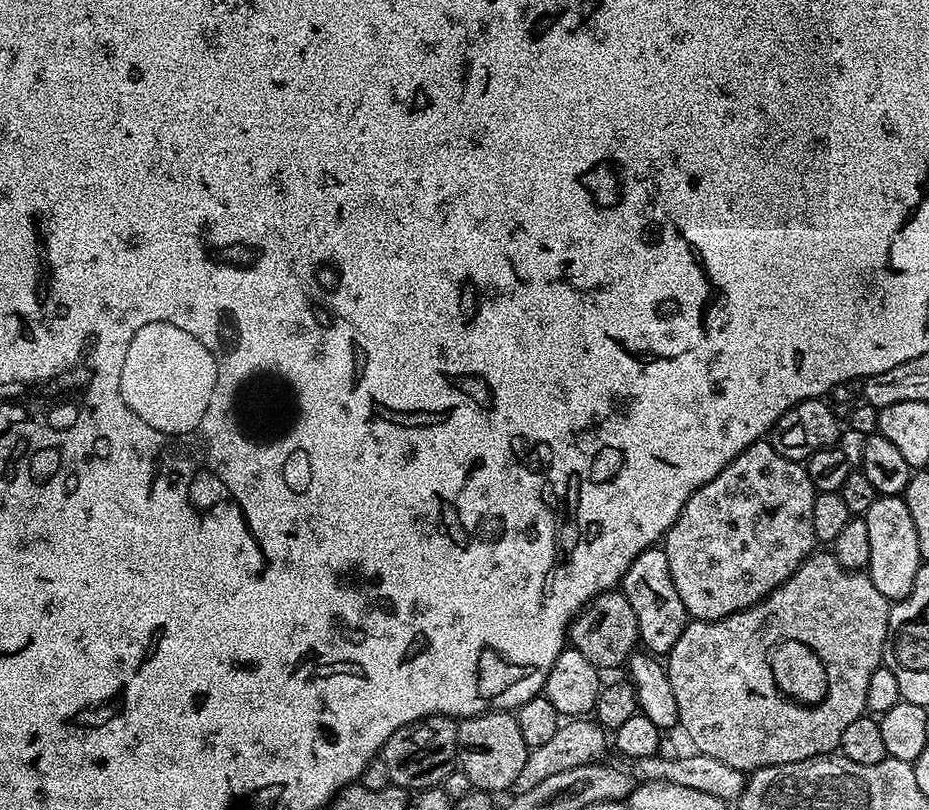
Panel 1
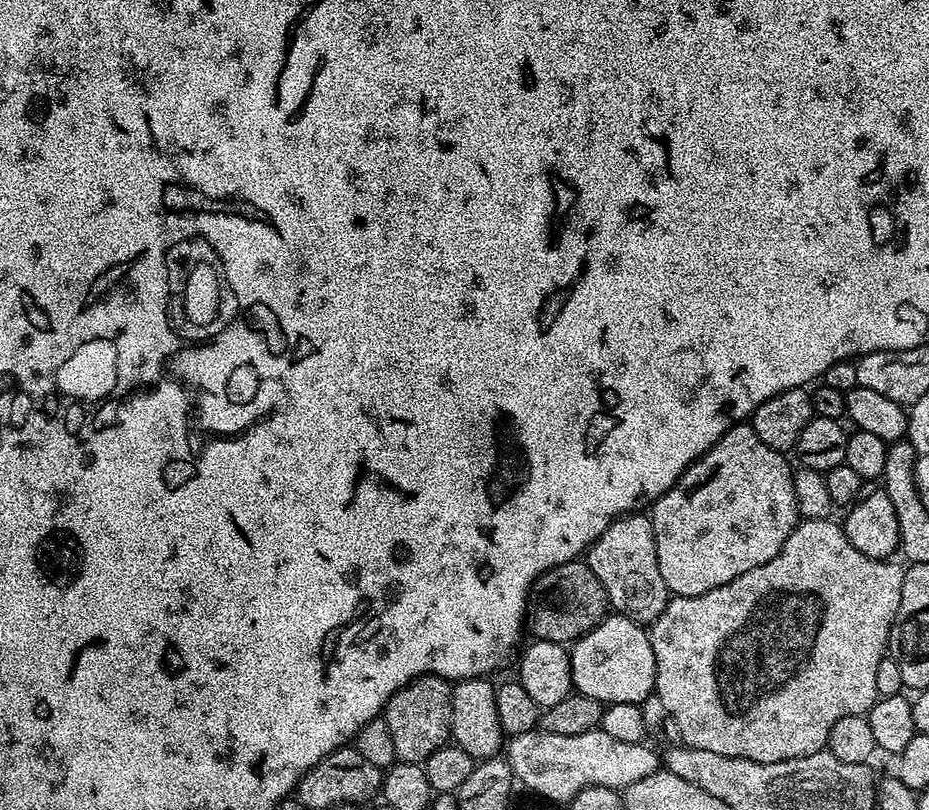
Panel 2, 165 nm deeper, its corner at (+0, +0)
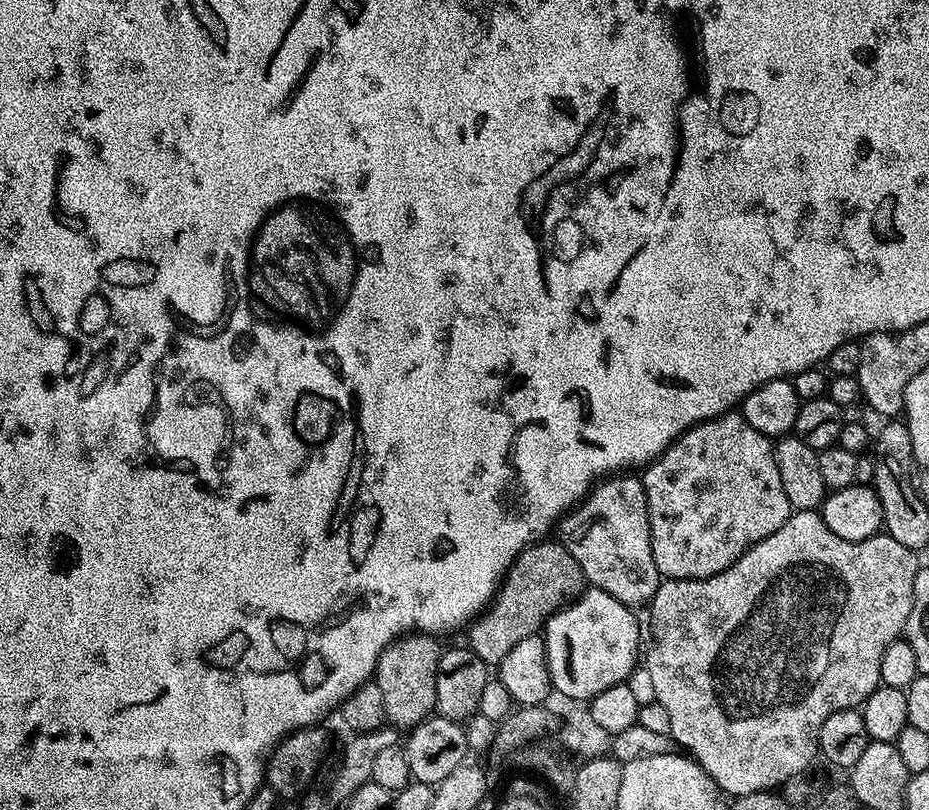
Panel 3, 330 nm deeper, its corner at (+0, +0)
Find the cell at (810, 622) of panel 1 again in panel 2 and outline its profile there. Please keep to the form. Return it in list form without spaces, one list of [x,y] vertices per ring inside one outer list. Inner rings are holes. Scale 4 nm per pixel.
[[[801,519],[796,529],[786,538],[782,550],[770,562],[762,566],[754,566],[754,570],[746,570],[746,574],[738,574],[734,582],[726,582],[726,586],[718,586],[706,594],[697,596],[672,596],[668,604],[658,614],[658,618],[650,625],[652,649],[656,659],[655,699],[660,699],[662,707],[668,711],[670,719],[676,723],[685,745],[698,750],[711,750],[714,754],[722,754],[730,758],[746,758],[750,762],[782,762],[790,758],[802,758],[815,752],[827,749],[828,735],[834,722],[847,716],[862,716],[873,708],[878,699],[878,662],[888,652],[888,635],[892,629],[894,618],[898,614],[898,602],[902,602],[902,582],[904,568],[892,564],[891,559],[875,560],[862,550],[854,550],[854,546],[846,538],[843,527],[835,524],[835,519],[806,520]]]

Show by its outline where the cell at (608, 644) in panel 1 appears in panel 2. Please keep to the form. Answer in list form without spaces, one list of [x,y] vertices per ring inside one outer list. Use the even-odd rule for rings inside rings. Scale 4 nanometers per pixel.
[[[577,558],[565,564],[556,564],[543,572],[532,584],[528,594],[526,628],[538,640],[549,640],[568,646],[585,636],[592,628],[597,628],[604,617],[609,615],[608,595],[594,578],[594,570],[583,559]]]

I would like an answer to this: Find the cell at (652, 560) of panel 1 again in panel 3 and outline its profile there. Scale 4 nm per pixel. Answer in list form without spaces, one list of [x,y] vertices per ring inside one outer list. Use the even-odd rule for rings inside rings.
[[[613,474],[597,483],[583,501],[571,509],[559,521],[559,543],[578,562],[585,581],[591,587],[601,588],[606,594],[618,598],[618,602],[629,606],[647,605],[658,590],[662,579],[654,566],[654,554],[650,542],[650,522],[648,521],[648,499],[644,493],[644,482],[636,474]]]

